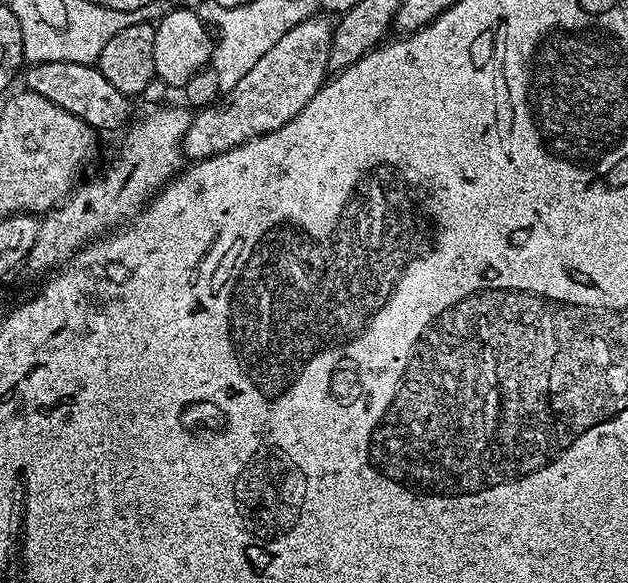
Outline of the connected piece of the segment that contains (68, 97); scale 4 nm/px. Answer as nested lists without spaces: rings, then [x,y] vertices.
[[[37,62],[28,65],[26,70],[22,75],[22,85],[26,89],[37,92],[37,96],[45,96],[45,100],[51,100],[57,108],[65,108],[65,112],[73,112],[73,116],[85,120],[85,124],[95,127],[96,131],[122,131],[132,121],[132,99],[117,92],[117,88],[113,88],[94,65],[86,62]]]

